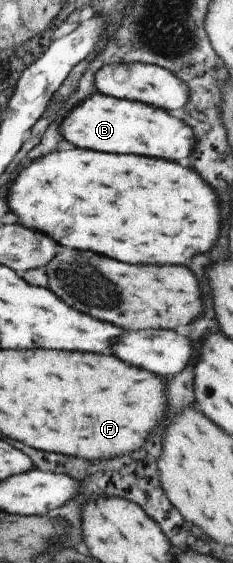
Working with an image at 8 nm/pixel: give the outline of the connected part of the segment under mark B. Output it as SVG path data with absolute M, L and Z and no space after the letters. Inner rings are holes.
M101 93L87 96L84 102L69 110L59 126L59 132L77 148L115 154L131 153L175 162L189 158L197 146L191 126L166 110Z

